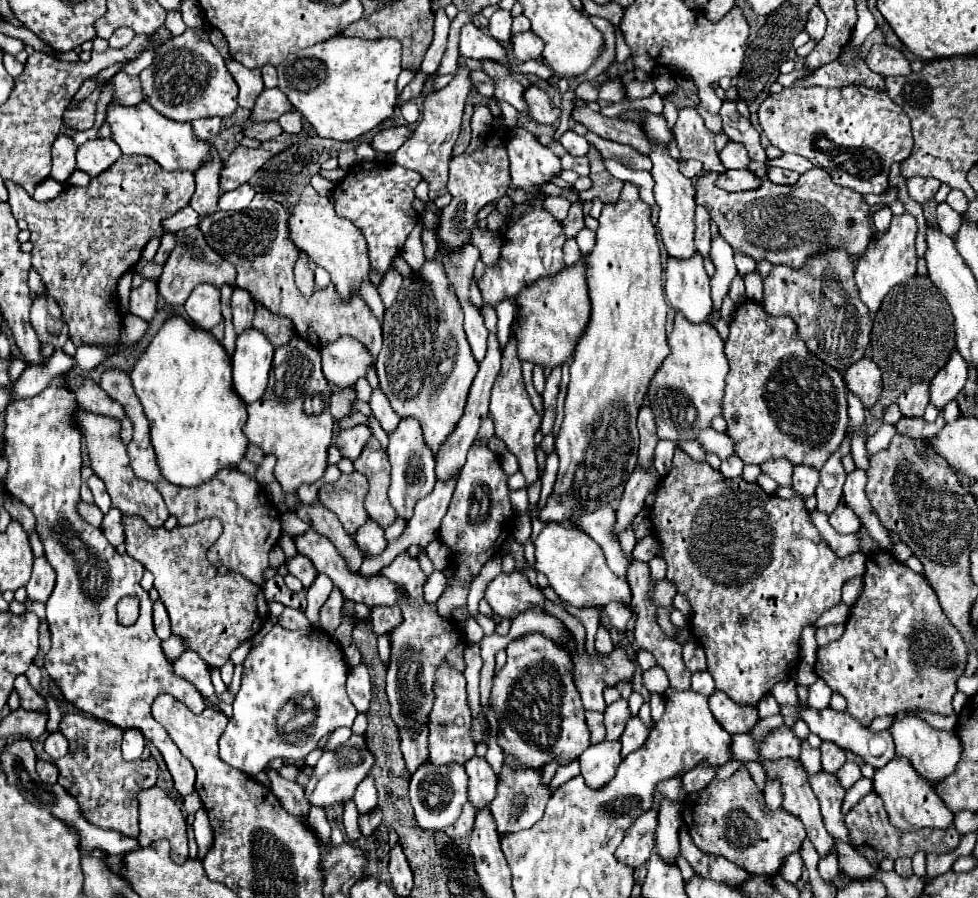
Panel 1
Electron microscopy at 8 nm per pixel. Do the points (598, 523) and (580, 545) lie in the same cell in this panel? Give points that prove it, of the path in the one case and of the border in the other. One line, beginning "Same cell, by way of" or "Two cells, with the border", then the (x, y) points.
Two cells, with the border (569, 524), (585, 532), (586, 536), (591, 537), (601, 547), (609, 569), (619, 577), (626, 578)

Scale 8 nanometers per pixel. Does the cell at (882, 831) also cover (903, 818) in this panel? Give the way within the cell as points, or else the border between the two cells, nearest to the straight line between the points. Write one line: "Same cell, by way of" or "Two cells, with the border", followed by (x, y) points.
Two cells, with the border (873, 790), (881, 797), (890, 824), (894, 828), (899, 829), (899, 831), (917, 832), (922, 828), (945, 830), (953, 824)

